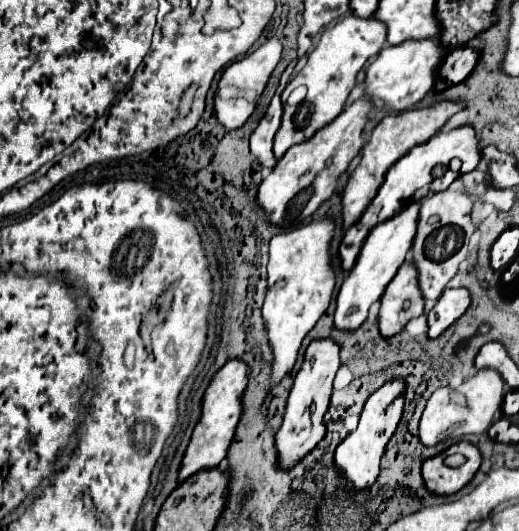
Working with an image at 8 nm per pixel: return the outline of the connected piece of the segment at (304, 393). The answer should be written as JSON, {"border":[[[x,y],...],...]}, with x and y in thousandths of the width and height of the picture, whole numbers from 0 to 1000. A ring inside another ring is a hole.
{"border":[[[611,638],[595,650],[588,665],[588,680],[580,699],[568,710],[565,733],[557,740],[545,797],[530,819],[530,849],[534,849],[534,879],[553,887],[565,883],[588,857],[595,857],[622,827],[626,827],[626,778],[638,748],[638,721],[653,695],[653,653],[638,638]]]}

